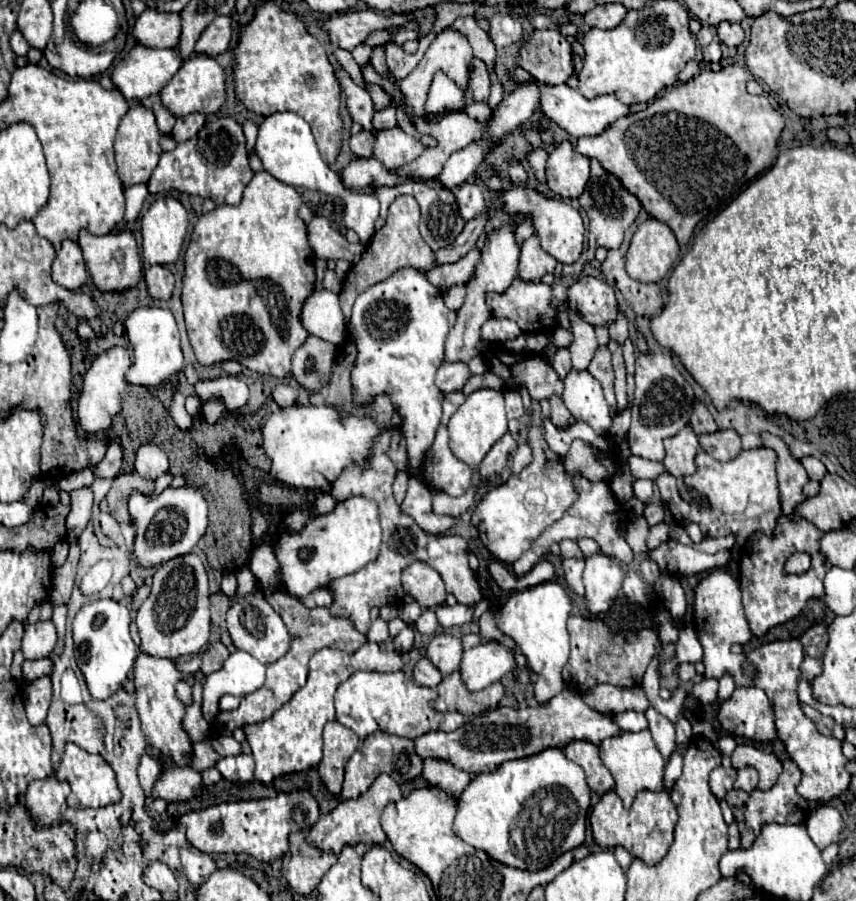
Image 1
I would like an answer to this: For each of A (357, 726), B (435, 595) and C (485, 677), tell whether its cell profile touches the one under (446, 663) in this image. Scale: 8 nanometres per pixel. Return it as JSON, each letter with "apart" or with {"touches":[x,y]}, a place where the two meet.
{"A":"apart","B":"apart","C":{"touches":[461,659]}}

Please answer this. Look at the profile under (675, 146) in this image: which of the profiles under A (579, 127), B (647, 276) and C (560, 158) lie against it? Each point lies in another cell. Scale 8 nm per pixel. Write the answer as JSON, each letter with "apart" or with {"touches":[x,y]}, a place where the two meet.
{"A":{"touches":[605,129]},"B":{"touches":[669,228]},"C":{"touches":[581,153]}}

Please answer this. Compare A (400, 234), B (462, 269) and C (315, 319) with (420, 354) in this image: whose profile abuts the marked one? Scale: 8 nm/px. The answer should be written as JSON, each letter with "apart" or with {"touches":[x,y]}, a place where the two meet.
{"A":{"touches":[379,282]},"B":{"touches":[431,282]},"C":{"touches":[346,329]}}

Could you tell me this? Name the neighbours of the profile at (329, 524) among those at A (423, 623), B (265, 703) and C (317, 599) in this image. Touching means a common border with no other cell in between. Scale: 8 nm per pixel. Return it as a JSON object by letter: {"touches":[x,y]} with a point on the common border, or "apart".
{"A":"apart","B":{"touches":[292,594]},"C":{"touches":[313,590]}}

